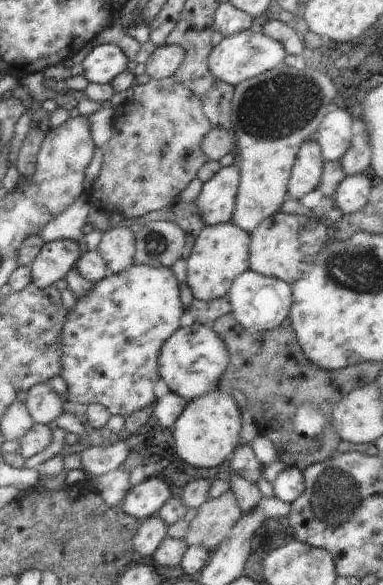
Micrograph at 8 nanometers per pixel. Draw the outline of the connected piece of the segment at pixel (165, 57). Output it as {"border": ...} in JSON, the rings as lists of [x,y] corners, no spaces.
{"border":[[[162,45],[145,61],[145,72],[152,79],[165,79],[175,74],[184,60],[185,48],[180,45]]]}

